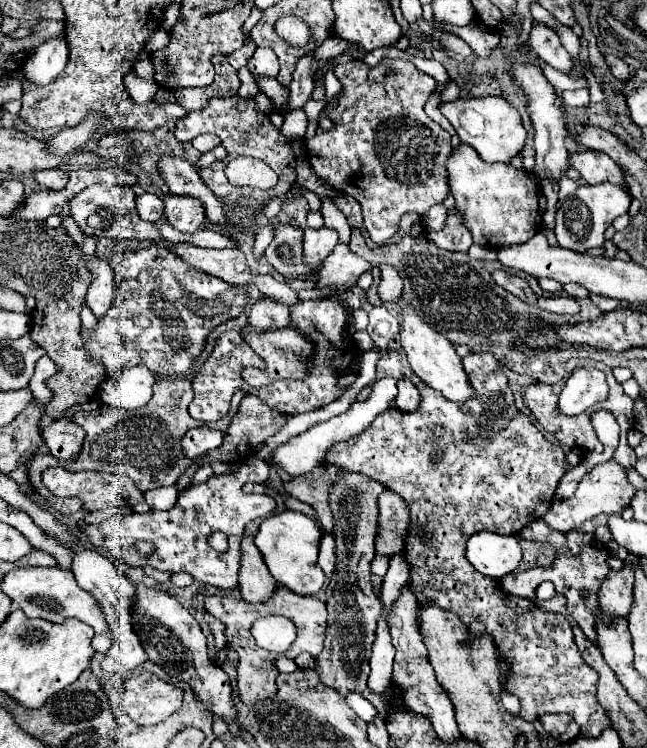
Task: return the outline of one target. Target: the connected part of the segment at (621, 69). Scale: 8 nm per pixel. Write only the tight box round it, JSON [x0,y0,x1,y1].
[605,55,631,81]

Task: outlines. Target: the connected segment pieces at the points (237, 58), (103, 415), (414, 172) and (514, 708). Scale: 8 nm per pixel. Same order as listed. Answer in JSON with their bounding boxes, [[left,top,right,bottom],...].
[[227,39,255,69],[65,379,197,491],[305,59,453,245],[501,689,519,715]]

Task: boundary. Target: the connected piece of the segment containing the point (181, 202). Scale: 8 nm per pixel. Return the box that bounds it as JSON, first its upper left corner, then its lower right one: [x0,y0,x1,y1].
[165,197,205,233]

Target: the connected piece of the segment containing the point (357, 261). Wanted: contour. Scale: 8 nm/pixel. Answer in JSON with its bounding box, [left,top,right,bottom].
[317,243,371,287]

